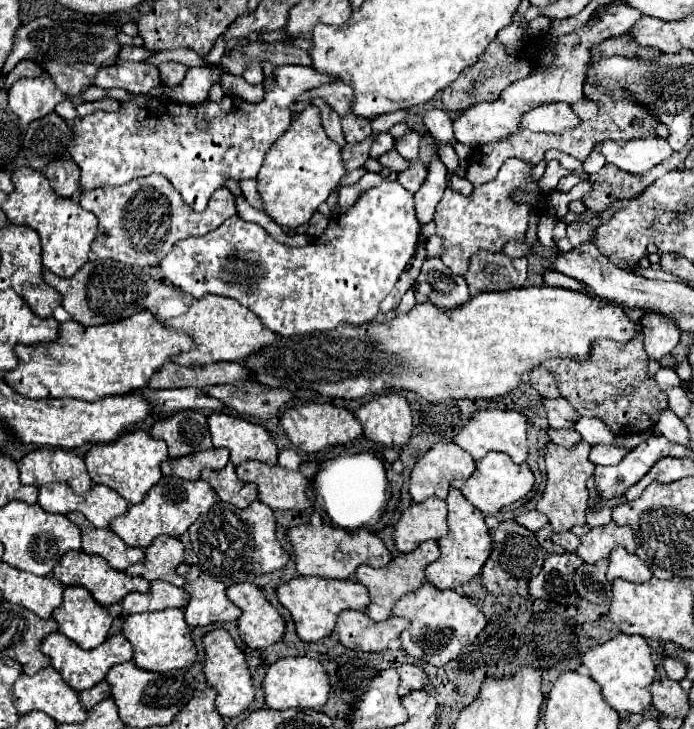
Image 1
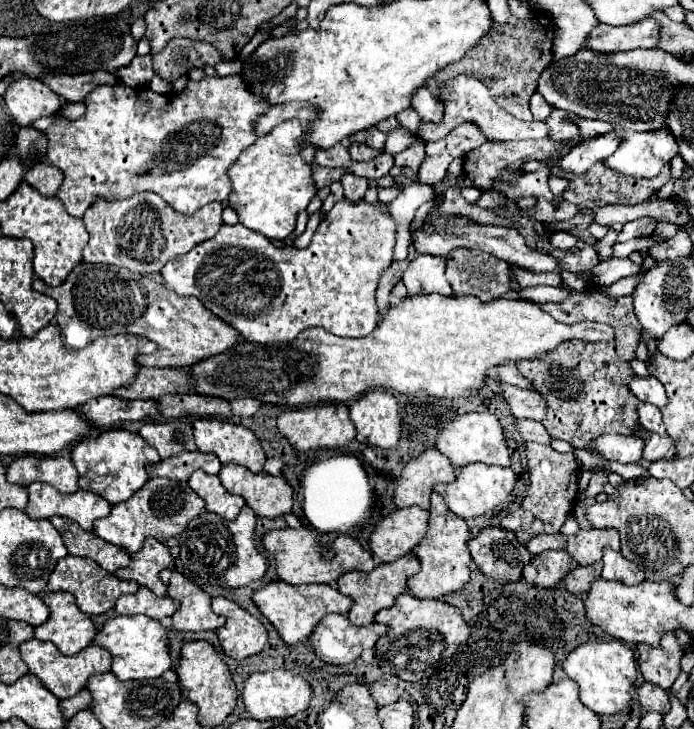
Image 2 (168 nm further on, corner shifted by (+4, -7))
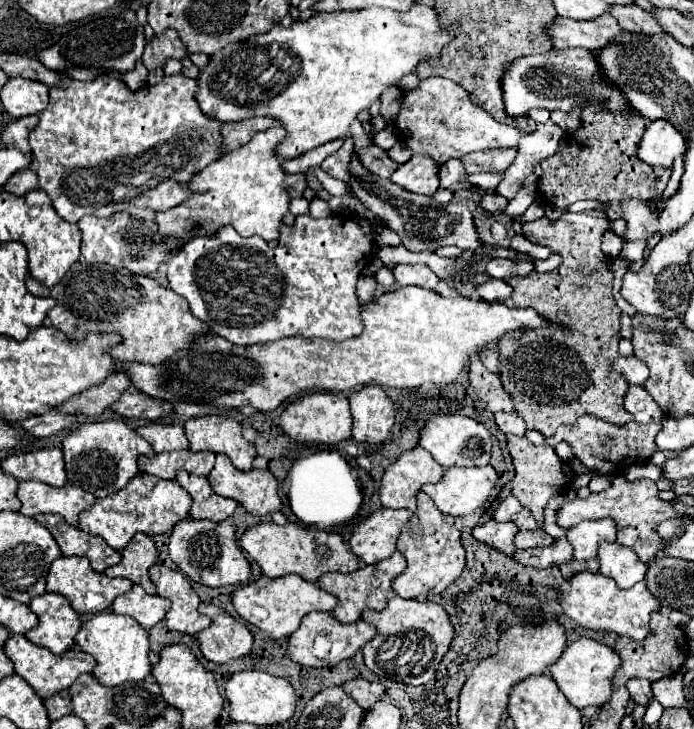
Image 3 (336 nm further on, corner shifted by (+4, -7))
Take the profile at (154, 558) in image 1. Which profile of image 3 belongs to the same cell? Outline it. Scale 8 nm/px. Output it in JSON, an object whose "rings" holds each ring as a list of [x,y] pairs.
{"rings":[[[138,532],[122,550],[120,564],[106,568],[104,574],[110,578],[114,576],[128,578],[134,584],[140,584],[148,594],[156,594],[156,586],[148,578],[148,568],[156,564],[156,558],[158,558],[158,550],[152,538]]]}

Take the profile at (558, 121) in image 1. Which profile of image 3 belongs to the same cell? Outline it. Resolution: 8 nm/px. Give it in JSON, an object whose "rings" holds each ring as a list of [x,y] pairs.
{"rings":[[[424,78],[412,92],[404,94],[394,128],[400,142],[410,148],[412,154],[428,156],[438,166],[476,150],[516,148],[522,138],[516,126],[496,122],[484,108],[470,102],[470,94],[462,86],[446,78]]]}

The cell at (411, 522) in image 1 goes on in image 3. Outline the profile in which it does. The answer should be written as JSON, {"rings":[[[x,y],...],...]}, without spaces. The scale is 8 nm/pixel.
{"rings":[[[380,508],[354,526],[350,538],[350,552],[364,564],[376,564],[396,552],[396,538],[400,528],[412,518],[410,510]]]}

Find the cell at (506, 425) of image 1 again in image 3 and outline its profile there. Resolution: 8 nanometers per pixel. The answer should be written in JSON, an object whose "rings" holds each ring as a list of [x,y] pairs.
{"rings":[[[434,416],[426,422],[424,430],[420,430],[418,446],[422,446],[426,452],[432,454],[432,458],[442,466],[486,466],[490,462],[490,448],[492,448],[492,436],[486,430],[484,424],[468,418],[468,416]]]}

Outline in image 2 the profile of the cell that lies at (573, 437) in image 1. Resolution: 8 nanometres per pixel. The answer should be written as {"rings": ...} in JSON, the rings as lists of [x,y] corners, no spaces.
{"rings":[[[518,420],[518,428],[520,434],[526,442],[544,442],[544,444],[552,444],[552,436],[548,436],[546,428],[540,422],[534,420]]]}

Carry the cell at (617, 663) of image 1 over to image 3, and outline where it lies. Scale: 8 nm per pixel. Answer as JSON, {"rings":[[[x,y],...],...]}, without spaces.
{"rings":[[[578,638],[576,642],[566,646],[562,656],[552,666],[548,666],[548,670],[568,702],[578,710],[584,710],[588,706],[602,706],[608,702],[608,698],[612,696],[612,676],[618,666],[620,658],[612,648],[592,638]]]}

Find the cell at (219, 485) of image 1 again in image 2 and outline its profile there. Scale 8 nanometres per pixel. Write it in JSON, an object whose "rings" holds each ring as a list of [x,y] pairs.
{"rings":[[[196,470],[188,484],[204,498],[206,502],[206,510],[214,512],[226,520],[234,520],[240,512],[240,508],[246,504],[242,496],[234,496],[230,494],[222,484],[218,476],[210,476],[202,470]]]}

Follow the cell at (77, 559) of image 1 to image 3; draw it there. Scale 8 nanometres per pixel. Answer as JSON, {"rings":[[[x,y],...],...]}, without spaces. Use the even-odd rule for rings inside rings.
{"rings":[[[60,556],[52,562],[50,572],[48,572],[48,580],[46,580],[46,590],[48,592],[56,592],[62,594],[70,600],[72,608],[78,614],[86,614],[86,612],[102,612],[106,608],[110,608],[112,600],[118,594],[124,594],[132,588],[132,582],[126,578],[108,578],[104,574],[98,574],[90,568],[90,562],[86,558],[80,556]],[[88,594],[94,594],[94,598],[88,598]]]}

